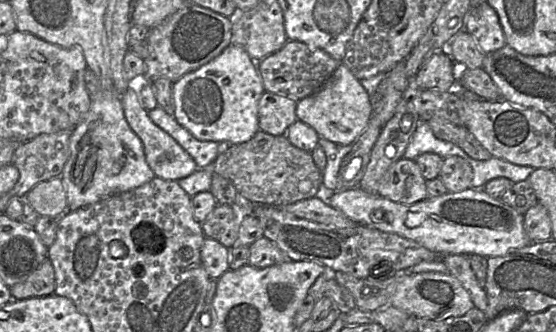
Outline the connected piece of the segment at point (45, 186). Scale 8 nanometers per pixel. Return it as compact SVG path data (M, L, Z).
M61 177L43 181L34 186L25 196L39 216L61 217L67 210L67 193Z

